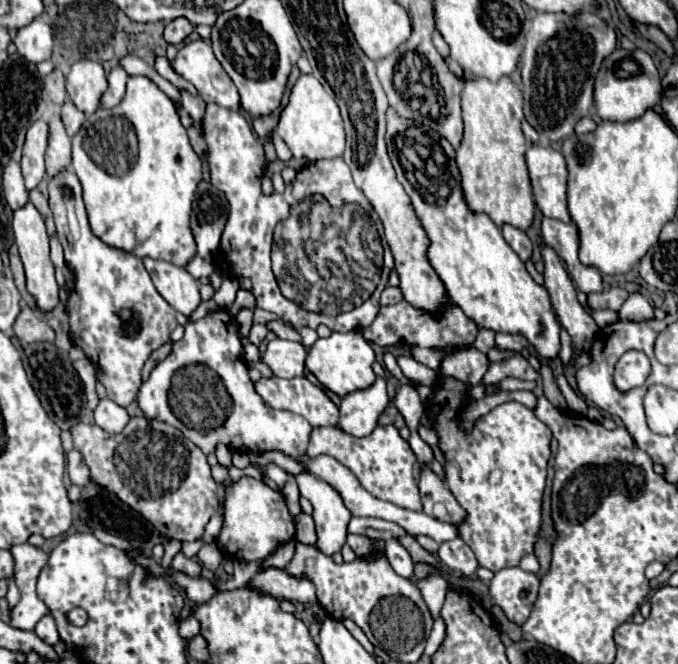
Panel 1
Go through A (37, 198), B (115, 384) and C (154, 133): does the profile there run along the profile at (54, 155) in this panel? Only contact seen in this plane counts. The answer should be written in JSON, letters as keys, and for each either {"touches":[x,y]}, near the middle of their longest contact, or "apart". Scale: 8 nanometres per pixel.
{"A":"apart","B":{"touches":[58,172]},"C":{"touches":[70,152]}}

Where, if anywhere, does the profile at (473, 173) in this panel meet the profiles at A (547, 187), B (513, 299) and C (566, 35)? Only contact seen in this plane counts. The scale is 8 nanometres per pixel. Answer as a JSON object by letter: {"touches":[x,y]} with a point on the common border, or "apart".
{"A":{"touches":[529,177]},"B":{"touches":[464,196]},"C":{"touches":[522,102]}}

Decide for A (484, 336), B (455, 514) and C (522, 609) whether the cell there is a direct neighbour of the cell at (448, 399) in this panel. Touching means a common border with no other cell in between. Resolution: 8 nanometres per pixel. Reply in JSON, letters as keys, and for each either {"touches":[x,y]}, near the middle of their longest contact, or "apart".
{"A":"apart","B":{"touches":[455,500]},"C":{"touches":[505,567]}}

